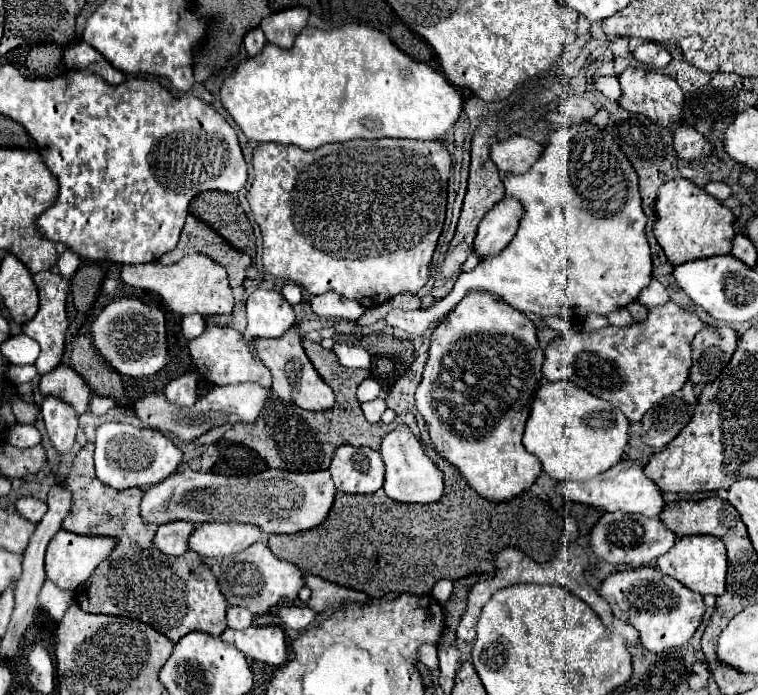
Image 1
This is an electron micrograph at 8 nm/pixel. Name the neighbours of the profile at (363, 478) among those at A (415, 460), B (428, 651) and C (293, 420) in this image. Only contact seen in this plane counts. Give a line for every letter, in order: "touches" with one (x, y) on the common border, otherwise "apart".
A: touches (384, 468)
B: apart
C: touches (357, 446)

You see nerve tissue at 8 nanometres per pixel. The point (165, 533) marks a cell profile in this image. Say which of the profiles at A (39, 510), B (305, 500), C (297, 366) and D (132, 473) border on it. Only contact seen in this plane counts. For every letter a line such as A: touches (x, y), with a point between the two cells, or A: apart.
A: apart
B: touches (178, 520)
C: apart
D: apart

